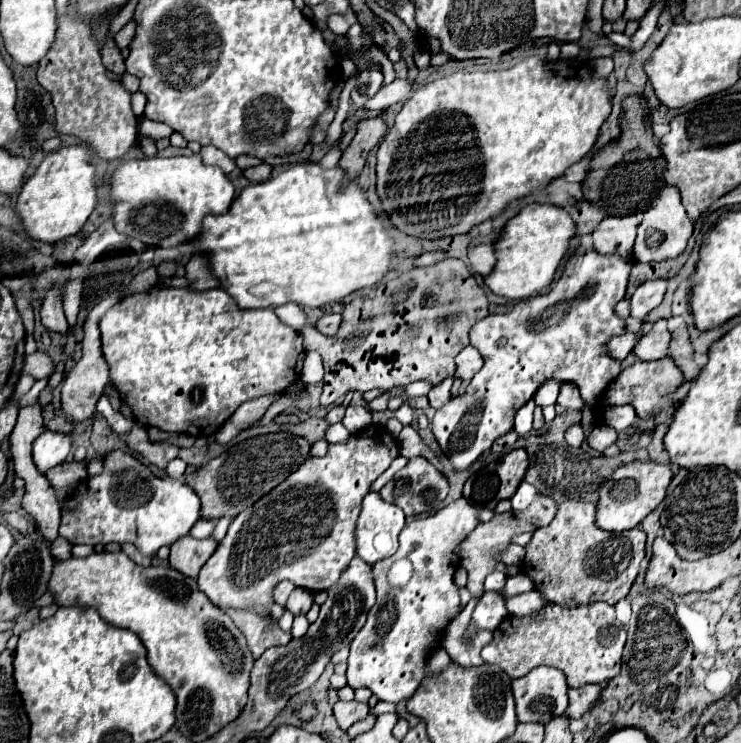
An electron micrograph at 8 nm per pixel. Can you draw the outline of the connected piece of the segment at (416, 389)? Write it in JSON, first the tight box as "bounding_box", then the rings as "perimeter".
{"bounding_box":[404,381,432,399],"perimeter":[[[414,381],[410,383],[408,387],[404,387],[404,393],[408,399],[414,399],[414,397],[420,397],[420,395],[428,395],[428,391],[432,389],[430,383],[424,383],[424,381]]]}

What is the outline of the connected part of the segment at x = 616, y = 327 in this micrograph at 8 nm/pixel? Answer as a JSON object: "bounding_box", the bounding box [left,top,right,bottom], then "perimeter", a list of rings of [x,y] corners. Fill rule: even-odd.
{"bounding_box":[432,247,634,469],"perimeter":[[[580,247],[566,263],[560,281],[548,293],[516,303],[510,313],[488,315],[470,329],[470,345],[482,355],[484,367],[472,377],[466,393],[444,403],[432,419],[434,437],[450,457],[454,469],[470,467],[500,435],[512,431],[516,411],[528,403],[548,379],[574,383],[588,405],[598,403],[598,397],[606,391],[608,383],[620,373],[620,361],[610,357],[606,345],[612,337],[626,331],[626,319],[620,319],[614,313],[614,307],[626,295],[632,267],[634,263],[630,257],[600,255],[594,247]]]}

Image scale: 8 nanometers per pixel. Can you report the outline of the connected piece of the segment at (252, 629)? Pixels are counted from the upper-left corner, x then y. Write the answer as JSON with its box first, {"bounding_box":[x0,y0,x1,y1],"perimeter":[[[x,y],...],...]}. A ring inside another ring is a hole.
{"bounding_box":[230,609,292,659],"perimeter":[[[236,609],[230,611],[230,617],[240,627],[244,637],[248,639],[248,647],[252,649],[256,659],[268,647],[286,645],[292,639],[292,633],[290,631],[282,631],[278,627],[278,623],[270,623],[270,617],[266,621],[258,613],[246,613],[246,611],[236,611]]]}

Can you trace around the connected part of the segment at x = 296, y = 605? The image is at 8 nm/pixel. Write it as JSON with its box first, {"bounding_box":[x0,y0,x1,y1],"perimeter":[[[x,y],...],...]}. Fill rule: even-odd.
{"bounding_box":[288,587,312,615],"perimeter":[[[296,587],[288,599],[288,609],[294,613],[294,615],[300,615],[300,613],[308,613],[308,609],[312,607],[312,593],[306,591],[306,589],[300,589]]]}

